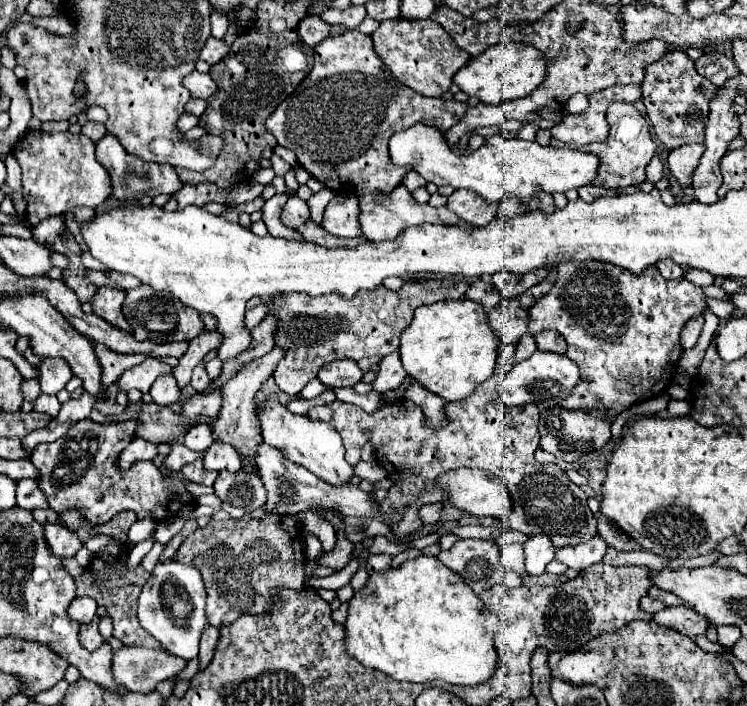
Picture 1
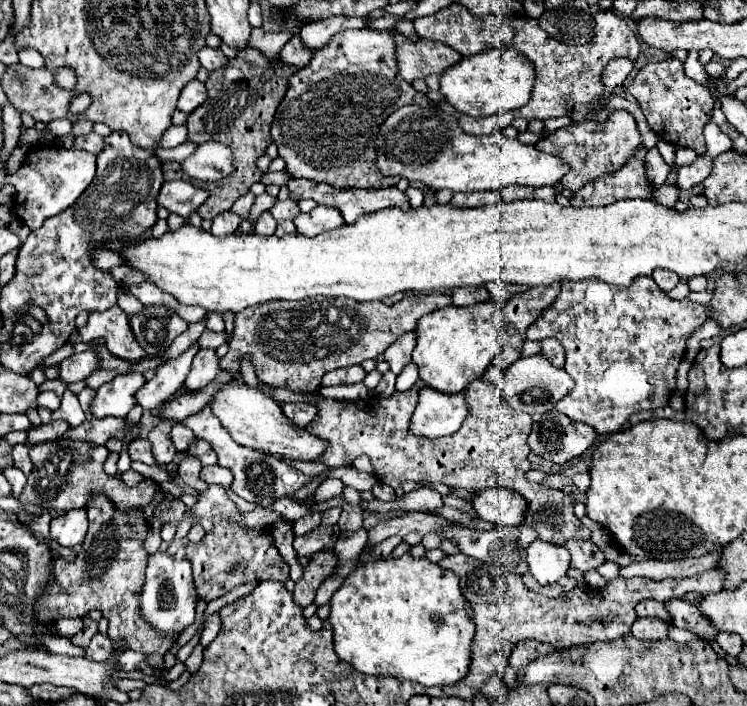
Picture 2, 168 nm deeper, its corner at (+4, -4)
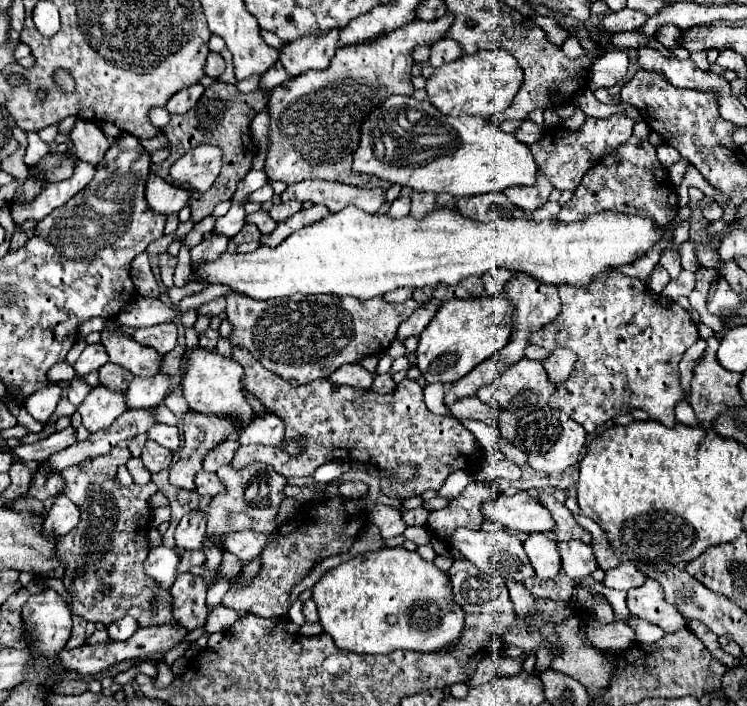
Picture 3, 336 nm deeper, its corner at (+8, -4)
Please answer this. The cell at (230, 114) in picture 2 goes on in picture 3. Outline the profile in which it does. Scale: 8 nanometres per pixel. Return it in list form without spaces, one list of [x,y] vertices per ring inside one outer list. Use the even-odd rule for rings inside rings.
[[[214,82],[210,88],[206,88],[204,96],[198,100],[198,104],[188,110],[186,114],[174,114],[170,118],[170,122],[160,130],[162,134],[166,134],[168,142],[172,144],[172,152],[168,156],[168,160],[164,160],[162,164],[152,164],[152,172],[158,174],[160,178],[164,178],[166,182],[170,182],[170,166],[186,154],[186,150],[194,148],[196,144],[214,144],[218,146],[224,156],[222,156],[222,170],[220,176],[216,178],[216,182],[210,186],[210,190],[206,194],[198,194],[194,192],[190,196],[190,210],[192,210],[192,220],[200,222],[202,218],[210,216],[214,206],[230,200],[236,192],[238,182],[250,172],[252,166],[252,158],[256,154],[256,146],[250,138],[250,122],[256,116],[256,112],[260,112],[262,108],[266,108],[268,102],[268,94],[262,90],[256,90],[254,94],[240,94],[232,84],[222,84],[222,82]]]

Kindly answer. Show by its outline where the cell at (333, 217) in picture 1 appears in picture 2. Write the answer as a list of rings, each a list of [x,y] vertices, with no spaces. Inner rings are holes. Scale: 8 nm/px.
[[[316,206],[312,212],[300,214],[298,218],[294,218],[294,224],[298,226],[298,232],[300,234],[318,236],[322,232],[328,232],[328,230],[334,230],[334,228],[342,226],[344,224],[344,218],[334,208]]]

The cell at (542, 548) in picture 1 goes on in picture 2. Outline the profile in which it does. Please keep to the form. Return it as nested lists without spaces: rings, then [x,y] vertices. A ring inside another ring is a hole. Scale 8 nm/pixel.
[[[534,540],[526,548],[526,560],[528,560],[528,572],[540,584],[546,586],[546,584],[554,584],[566,574],[570,564],[570,554],[564,546]]]

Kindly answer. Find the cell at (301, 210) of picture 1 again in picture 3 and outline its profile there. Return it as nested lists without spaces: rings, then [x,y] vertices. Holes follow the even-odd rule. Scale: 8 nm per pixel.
[[[280,202],[280,204],[274,204],[272,206],[270,216],[272,216],[274,222],[282,222],[282,220],[290,218],[292,214],[296,214],[300,208],[302,208],[300,202]]]

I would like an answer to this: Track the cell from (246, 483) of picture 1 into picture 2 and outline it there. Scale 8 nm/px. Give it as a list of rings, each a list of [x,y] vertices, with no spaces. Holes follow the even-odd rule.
[[[208,486],[206,492],[200,494],[198,502],[190,508],[192,518],[218,518],[218,516],[236,516],[240,514],[238,506],[228,496],[224,486]]]

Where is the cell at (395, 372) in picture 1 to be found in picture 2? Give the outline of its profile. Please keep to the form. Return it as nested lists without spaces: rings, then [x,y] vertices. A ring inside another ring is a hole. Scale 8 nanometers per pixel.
[[[408,332],[404,336],[398,338],[398,342],[394,342],[386,352],[384,352],[384,360],[390,364],[390,370],[394,374],[400,374],[402,368],[410,362],[410,354],[414,350],[414,332]]]

